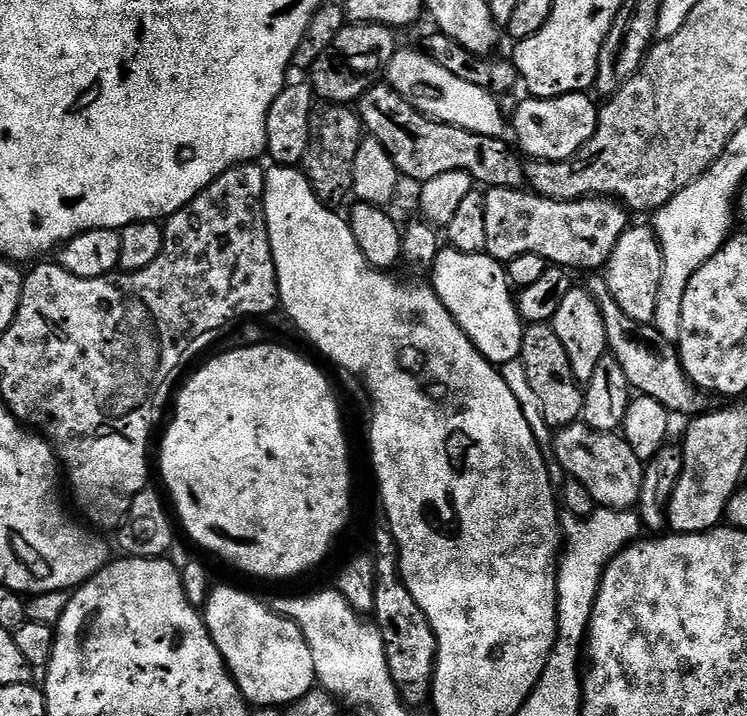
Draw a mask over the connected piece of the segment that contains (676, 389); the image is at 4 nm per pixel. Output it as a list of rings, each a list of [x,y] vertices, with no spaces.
[[[592,274],[586,281],[588,293],[598,302],[598,310],[602,310],[602,322],[606,326],[608,339],[608,352],[616,359],[618,366],[626,373],[628,384],[641,396],[649,396],[662,406],[666,406],[669,413],[687,418],[695,418],[709,411],[709,393],[701,392],[696,385],[690,382],[684,373],[680,361],[680,353],[675,343],[669,342],[660,335],[658,329],[652,324],[639,324],[634,322],[623,312],[622,306],[614,302],[614,294],[610,294],[608,281],[603,275]]]

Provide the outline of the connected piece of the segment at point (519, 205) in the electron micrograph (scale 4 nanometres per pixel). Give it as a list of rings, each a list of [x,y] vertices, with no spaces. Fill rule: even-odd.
[[[490,188],[484,192],[484,201],[487,255],[501,262],[513,260],[522,254],[538,254],[538,258],[558,268],[600,270],[607,265],[610,254],[614,254],[618,238],[622,238],[622,234],[630,227],[629,209],[621,201],[607,196],[586,196],[582,200],[551,200],[524,188]]]

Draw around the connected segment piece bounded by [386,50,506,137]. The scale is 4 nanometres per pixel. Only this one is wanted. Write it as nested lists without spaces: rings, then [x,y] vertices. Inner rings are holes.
[[[398,50],[390,62],[386,80],[395,92],[402,94],[418,111],[426,113],[433,120],[453,124],[462,130],[470,130],[483,136],[505,135],[506,117],[500,112],[499,99],[482,90],[482,86],[470,86],[470,82],[454,78],[450,70],[442,70],[442,66],[438,66],[438,62],[434,62],[423,51]]]

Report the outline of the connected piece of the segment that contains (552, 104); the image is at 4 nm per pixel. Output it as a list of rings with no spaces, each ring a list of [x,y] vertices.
[[[583,92],[556,96],[553,100],[542,100],[539,98],[521,99],[516,106],[516,113],[510,117],[510,128],[516,131],[515,143],[519,151],[525,157],[533,160],[568,160],[579,150],[596,132],[596,118],[598,115],[598,104],[591,100],[591,95]]]

